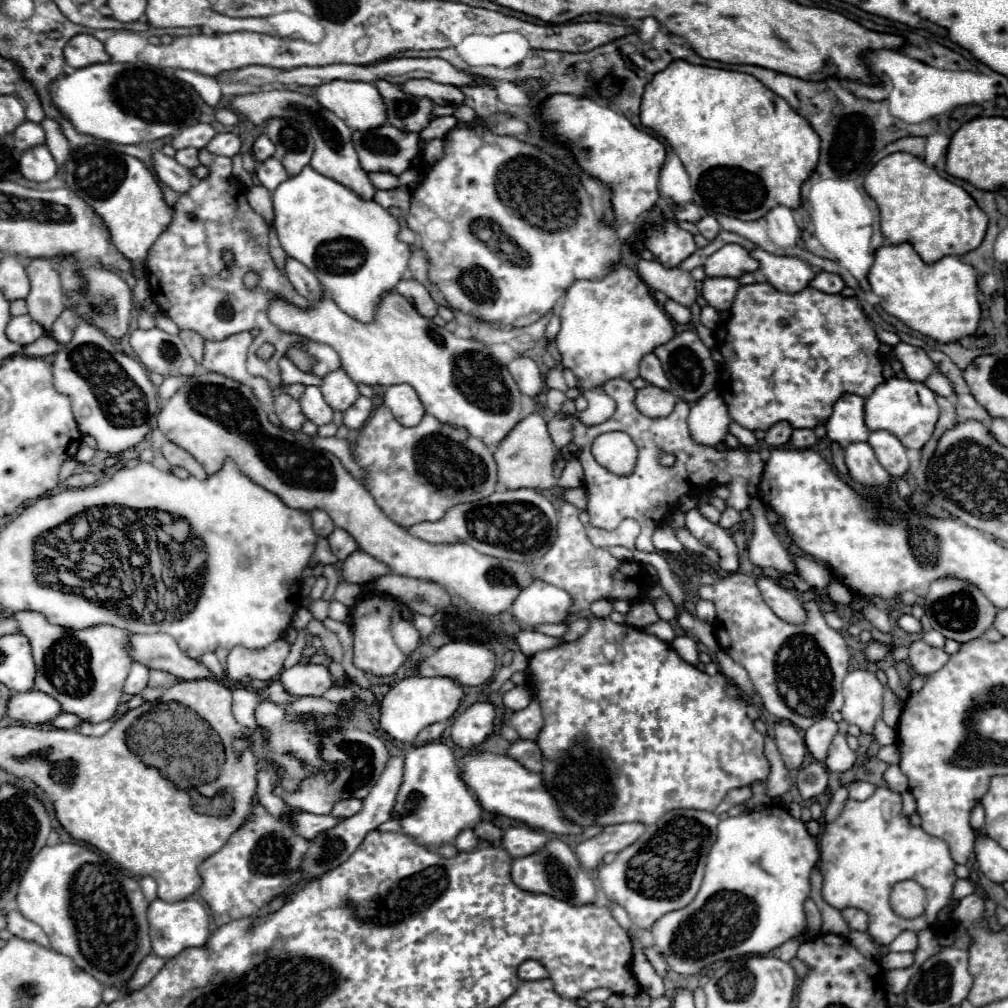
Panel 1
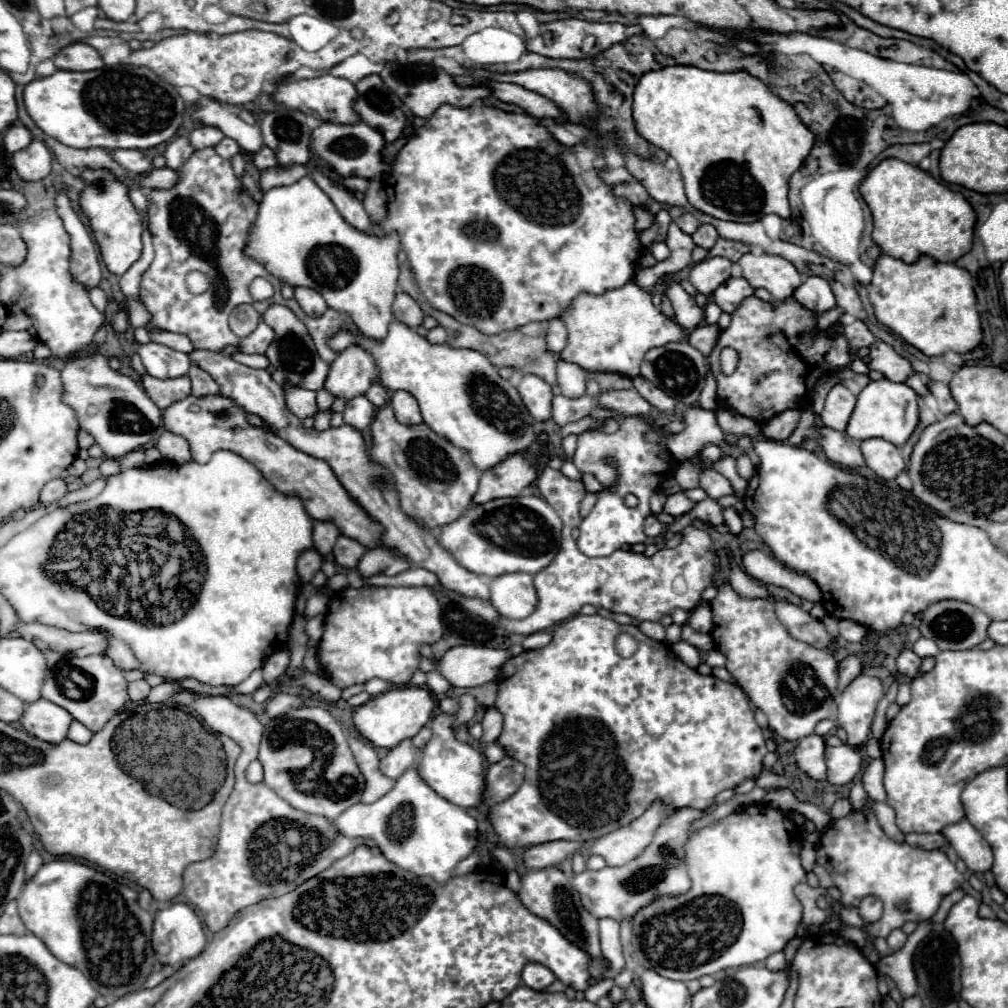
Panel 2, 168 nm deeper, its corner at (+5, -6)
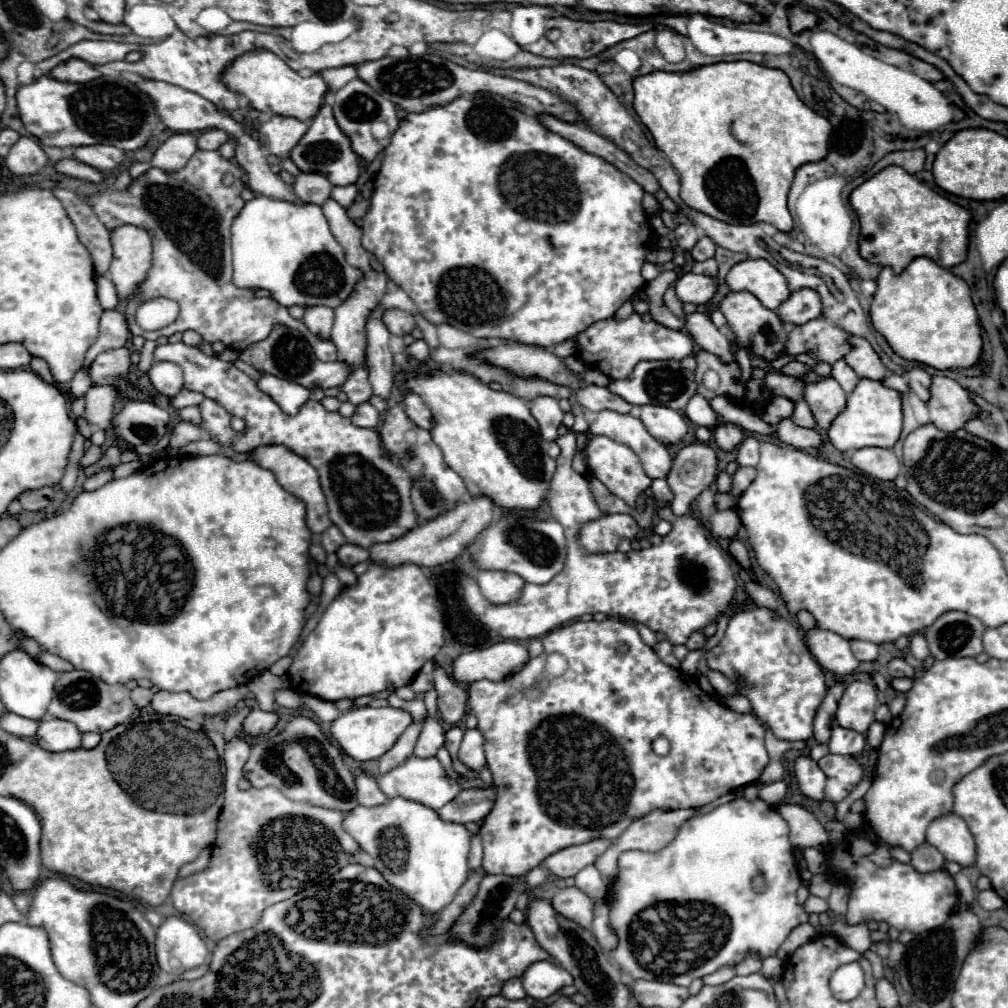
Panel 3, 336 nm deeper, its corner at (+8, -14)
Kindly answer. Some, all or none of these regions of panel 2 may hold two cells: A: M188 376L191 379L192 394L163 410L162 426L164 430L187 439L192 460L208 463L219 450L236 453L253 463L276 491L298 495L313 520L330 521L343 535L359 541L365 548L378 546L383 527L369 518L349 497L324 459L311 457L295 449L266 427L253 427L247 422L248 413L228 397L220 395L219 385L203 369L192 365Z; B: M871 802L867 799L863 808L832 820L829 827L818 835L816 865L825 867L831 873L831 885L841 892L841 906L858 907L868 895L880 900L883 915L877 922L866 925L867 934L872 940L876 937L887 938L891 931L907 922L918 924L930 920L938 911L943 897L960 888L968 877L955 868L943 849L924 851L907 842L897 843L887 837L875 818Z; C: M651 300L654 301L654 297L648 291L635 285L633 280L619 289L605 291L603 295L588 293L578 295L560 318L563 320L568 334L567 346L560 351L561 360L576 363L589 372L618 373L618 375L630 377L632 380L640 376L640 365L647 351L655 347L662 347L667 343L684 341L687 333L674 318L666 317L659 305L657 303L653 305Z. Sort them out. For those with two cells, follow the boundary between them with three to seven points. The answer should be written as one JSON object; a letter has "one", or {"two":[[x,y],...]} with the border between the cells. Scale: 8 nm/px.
{"A":{"two":[[192,394],[206,395],[219,395]]},"B":"one","C":"one"}

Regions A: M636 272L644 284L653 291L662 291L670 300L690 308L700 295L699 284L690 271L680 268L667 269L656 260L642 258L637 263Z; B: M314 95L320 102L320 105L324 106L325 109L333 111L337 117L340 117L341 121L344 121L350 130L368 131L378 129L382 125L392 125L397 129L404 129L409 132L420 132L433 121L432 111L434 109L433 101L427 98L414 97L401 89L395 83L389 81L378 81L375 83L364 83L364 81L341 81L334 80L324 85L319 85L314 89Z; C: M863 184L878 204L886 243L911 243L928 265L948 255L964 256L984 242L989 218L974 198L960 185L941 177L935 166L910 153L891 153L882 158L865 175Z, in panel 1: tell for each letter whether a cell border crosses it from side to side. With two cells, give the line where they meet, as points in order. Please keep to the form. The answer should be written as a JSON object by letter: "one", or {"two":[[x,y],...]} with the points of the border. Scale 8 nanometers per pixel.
{"A":"one","B":{"two":[[376,84],[377,91],[387,108],[388,123]]},"C":"one"}

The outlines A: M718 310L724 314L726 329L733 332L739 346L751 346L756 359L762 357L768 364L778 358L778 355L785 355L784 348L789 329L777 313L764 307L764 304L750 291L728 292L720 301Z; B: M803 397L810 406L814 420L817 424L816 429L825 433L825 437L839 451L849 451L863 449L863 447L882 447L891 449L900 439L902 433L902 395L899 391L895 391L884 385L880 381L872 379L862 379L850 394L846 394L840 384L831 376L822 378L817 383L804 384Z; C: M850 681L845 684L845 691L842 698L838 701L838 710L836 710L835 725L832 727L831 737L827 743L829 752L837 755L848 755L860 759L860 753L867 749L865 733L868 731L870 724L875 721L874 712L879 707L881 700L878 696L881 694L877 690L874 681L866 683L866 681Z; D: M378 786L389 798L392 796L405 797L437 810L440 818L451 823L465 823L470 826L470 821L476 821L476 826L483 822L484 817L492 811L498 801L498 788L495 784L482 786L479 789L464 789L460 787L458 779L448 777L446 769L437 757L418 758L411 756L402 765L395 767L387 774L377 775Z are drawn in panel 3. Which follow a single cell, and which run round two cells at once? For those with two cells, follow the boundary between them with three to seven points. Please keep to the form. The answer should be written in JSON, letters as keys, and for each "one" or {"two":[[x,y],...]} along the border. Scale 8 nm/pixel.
{"A":"one","B":{"two":[[847,394],[844,408],[833,419],[825,433]]},"C":{"two":[[835,723],[850,729],[864,734]]},"D":{"two":[[462,790],[449,802],[437,810]]}}

